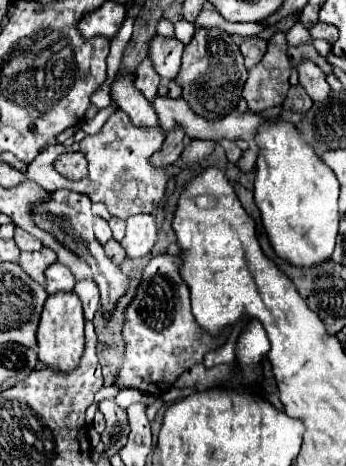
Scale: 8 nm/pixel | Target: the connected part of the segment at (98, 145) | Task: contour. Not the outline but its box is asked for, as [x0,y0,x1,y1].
[27,110,180,220]

